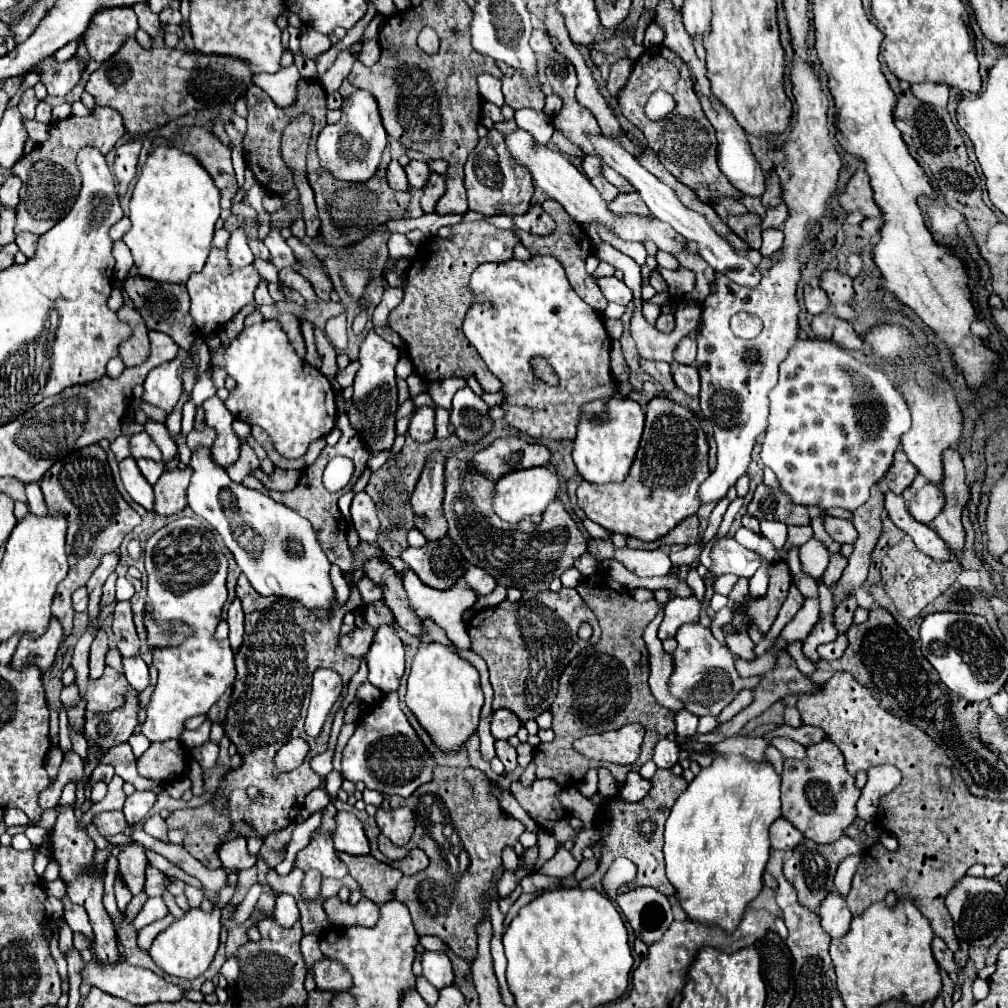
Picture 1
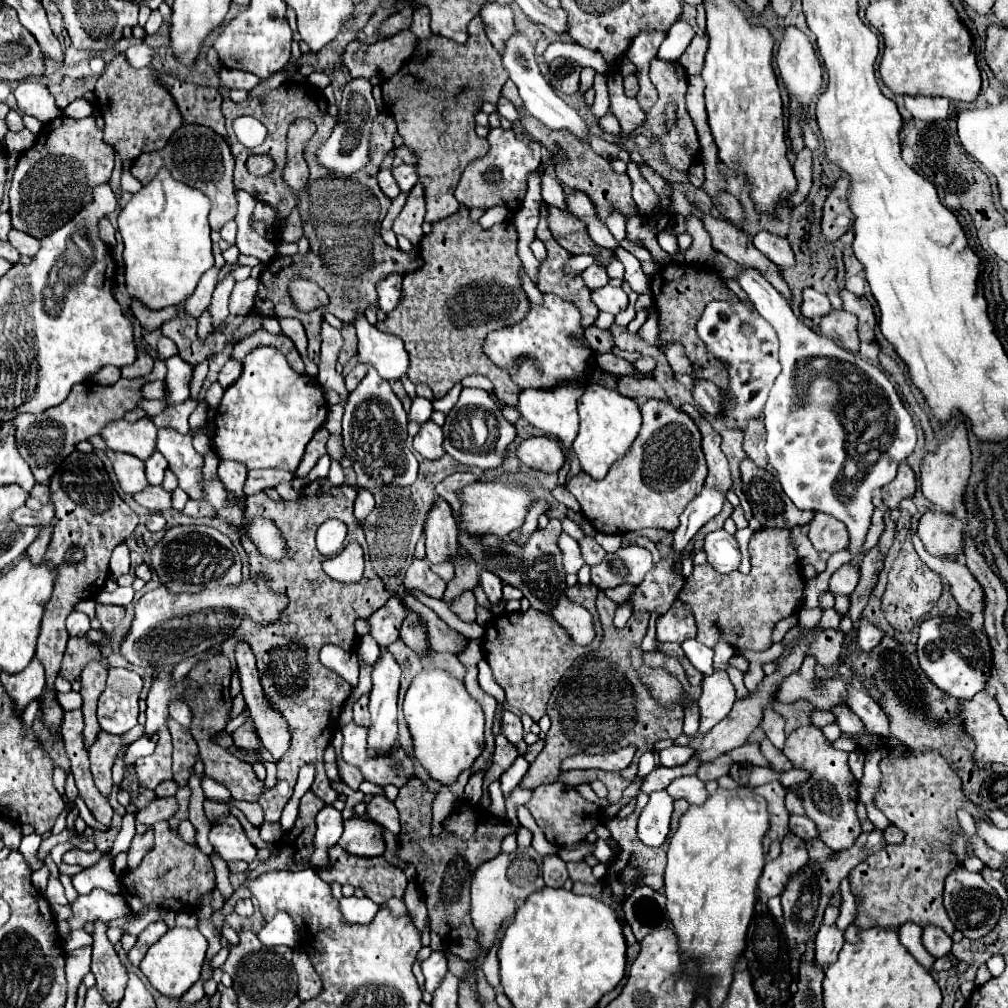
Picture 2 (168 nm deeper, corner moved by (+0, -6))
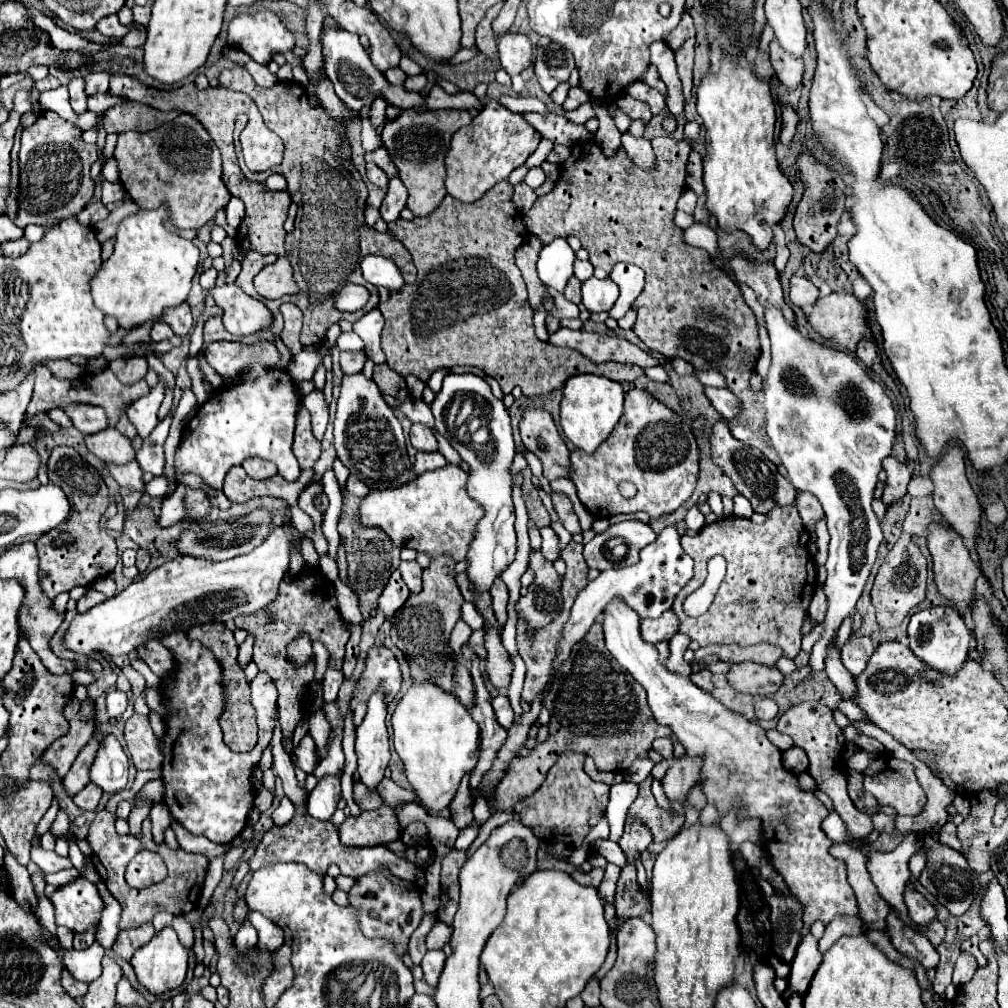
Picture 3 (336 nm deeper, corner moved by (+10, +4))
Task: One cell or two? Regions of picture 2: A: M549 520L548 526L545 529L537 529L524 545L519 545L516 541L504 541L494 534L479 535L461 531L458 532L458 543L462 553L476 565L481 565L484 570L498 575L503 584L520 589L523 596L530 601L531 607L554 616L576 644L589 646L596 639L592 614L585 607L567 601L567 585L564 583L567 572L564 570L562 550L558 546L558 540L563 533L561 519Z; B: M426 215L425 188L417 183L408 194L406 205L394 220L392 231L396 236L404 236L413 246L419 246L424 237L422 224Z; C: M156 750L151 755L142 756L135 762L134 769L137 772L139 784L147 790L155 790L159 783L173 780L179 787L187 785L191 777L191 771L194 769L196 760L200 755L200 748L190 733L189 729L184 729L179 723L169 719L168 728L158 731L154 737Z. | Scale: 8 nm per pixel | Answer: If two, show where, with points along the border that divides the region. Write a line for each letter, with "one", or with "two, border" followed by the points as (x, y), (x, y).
A: one
B: one
C: two, border (168, 728), (172, 744), (171, 766), (173, 779)

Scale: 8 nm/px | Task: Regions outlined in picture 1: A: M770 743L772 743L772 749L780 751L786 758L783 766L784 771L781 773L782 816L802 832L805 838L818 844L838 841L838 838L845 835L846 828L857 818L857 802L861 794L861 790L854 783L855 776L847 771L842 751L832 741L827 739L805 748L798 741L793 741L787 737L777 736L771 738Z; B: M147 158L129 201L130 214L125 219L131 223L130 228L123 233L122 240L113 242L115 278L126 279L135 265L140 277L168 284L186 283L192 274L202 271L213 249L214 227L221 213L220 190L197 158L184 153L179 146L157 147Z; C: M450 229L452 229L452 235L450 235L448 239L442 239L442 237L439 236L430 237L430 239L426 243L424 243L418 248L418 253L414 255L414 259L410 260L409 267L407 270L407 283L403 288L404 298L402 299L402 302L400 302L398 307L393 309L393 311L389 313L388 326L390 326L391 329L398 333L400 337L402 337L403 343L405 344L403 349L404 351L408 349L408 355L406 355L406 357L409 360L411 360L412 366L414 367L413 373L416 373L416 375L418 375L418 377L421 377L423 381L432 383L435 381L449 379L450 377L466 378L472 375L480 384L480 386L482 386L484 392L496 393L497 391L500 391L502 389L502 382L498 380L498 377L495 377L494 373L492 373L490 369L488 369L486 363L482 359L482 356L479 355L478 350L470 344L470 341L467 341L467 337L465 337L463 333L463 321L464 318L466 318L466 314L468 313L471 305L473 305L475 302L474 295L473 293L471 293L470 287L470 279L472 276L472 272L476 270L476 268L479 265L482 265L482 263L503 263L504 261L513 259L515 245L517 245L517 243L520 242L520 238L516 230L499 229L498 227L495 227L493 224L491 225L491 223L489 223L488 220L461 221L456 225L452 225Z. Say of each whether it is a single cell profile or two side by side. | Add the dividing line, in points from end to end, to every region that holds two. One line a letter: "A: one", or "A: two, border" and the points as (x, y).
A: two, border (805, 748), (805, 754), (802, 759), (786, 758)
B: two, border (120, 240), (128, 247), (135, 264)
C: one

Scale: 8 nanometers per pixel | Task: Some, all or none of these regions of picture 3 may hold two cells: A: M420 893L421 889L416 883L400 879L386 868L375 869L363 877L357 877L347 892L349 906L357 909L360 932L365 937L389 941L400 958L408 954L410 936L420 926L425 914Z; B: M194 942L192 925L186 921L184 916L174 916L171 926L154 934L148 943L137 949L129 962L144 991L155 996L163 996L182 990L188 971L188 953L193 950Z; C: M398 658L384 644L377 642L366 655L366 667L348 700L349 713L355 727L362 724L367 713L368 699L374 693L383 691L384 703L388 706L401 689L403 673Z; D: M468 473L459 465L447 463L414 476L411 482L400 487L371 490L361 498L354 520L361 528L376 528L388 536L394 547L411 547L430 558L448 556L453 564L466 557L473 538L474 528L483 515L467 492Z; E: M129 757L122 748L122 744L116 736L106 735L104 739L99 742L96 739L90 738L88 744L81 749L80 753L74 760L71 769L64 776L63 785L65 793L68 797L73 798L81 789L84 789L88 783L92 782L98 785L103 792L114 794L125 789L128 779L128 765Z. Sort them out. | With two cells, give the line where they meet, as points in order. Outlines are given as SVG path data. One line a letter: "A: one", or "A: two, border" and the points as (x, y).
A: one
B: two, border (172, 926), (182, 945), (188, 951)
C: one
D: one
E: two, border (100, 742), (92, 757), (92, 762), (88, 766), (88, 779), (90, 781)

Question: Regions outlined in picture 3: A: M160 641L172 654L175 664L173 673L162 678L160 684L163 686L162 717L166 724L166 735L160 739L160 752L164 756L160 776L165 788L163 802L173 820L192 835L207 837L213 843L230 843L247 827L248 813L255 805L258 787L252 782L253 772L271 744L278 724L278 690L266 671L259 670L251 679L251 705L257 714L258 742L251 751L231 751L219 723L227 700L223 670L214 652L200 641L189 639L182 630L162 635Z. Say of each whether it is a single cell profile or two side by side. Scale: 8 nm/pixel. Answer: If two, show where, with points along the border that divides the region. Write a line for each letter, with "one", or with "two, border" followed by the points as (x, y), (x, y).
A: one

